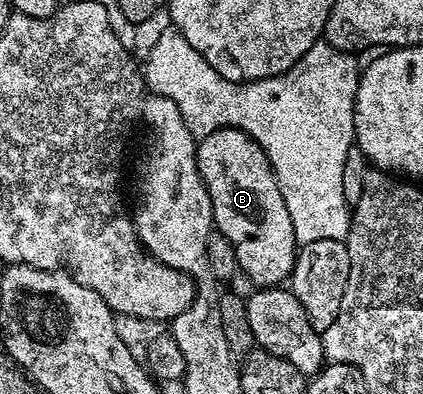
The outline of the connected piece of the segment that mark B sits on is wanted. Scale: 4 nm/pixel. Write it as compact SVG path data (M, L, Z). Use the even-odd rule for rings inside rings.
M222 127L198 140L195 160L205 189L209 193L214 230L229 237L239 262L239 271L247 274L255 282L256 288L282 284L295 268L297 244L293 233L293 221L289 221L289 209L285 209L285 197L281 197L279 182L261 145L257 145L253 137L249 137L237 127Z

